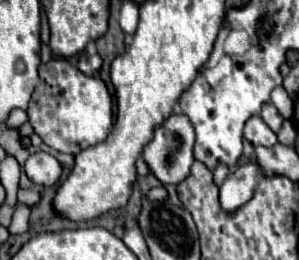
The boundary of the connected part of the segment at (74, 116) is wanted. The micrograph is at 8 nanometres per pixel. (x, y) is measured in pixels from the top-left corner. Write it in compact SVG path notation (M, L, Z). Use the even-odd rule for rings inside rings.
M51 59L39 65L39 85L27 107L33 131L55 151L79 153L101 143L113 125L113 101L99 77L89 77L65 59Z

